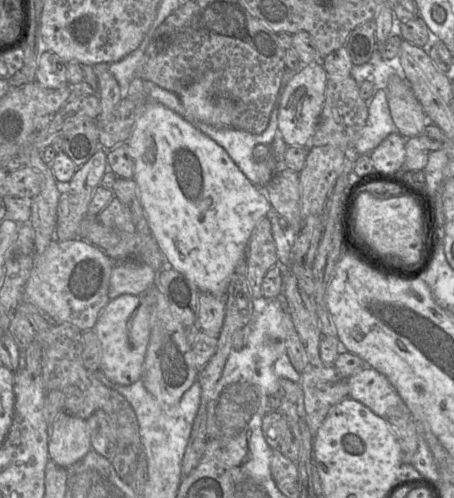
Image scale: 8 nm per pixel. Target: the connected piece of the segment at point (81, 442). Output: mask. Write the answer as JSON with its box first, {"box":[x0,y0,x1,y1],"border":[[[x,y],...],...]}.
{"box":[48,411,92,468],"border":[[[62,411],[50,425],[48,456],[67,468],[92,449],[87,421]]]}

